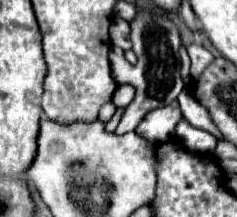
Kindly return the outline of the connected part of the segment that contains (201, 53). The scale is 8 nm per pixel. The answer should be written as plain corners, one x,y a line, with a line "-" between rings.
191,44
187,50
189,50
189,56
191,56
191,76
199,76
211,64
213,54
199,44

